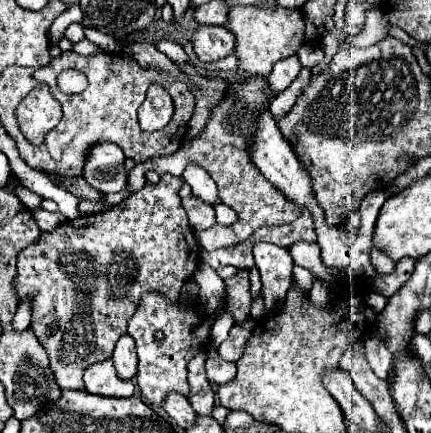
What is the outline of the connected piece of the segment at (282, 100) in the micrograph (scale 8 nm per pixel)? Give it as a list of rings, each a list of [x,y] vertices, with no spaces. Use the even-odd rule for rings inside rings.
[[[301,69],[299,77],[297,77],[283,93],[279,93],[279,95],[271,101],[269,109],[271,109],[271,115],[273,115],[275,119],[281,117],[281,115],[285,115],[285,113],[289,113],[289,109],[293,107],[293,103],[295,103],[299,93],[301,93],[303,85],[307,85],[309,79],[311,79],[309,69]]]

